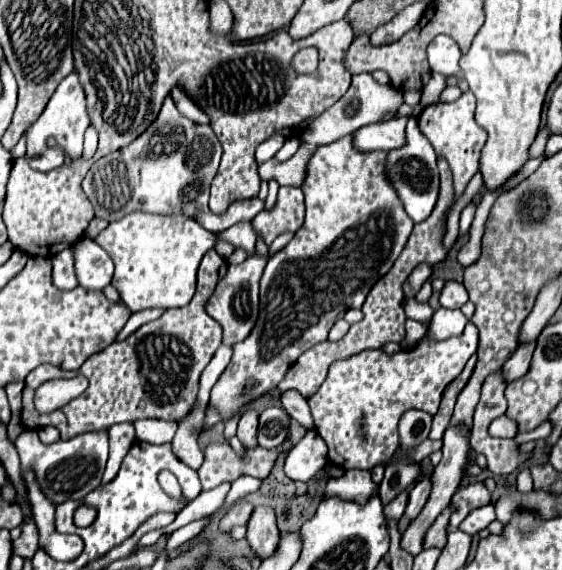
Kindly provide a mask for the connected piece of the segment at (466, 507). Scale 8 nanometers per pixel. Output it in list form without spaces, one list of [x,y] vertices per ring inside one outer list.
[[[475,481],[475,483],[469,483],[461,489],[457,489],[457,493],[453,495],[451,499],[451,523],[449,523],[449,531],[457,531],[459,523],[465,519],[465,515],[475,509],[475,507],[481,507],[481,505],[487,505],[491,503],[491,493],[489,489]]]

